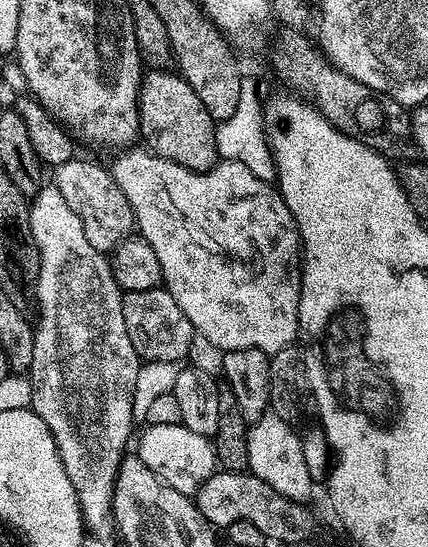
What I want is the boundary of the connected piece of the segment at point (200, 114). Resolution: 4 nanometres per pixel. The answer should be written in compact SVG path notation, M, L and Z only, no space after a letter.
M151 68L143 75L143 84L139 87L139 133L146 149L159 157L181 164L190 170L211 170L220 161L218 146L215 143L216 121L201 104L201 96L183 79L183 75L167 68Z

